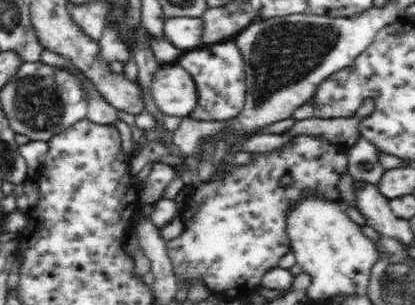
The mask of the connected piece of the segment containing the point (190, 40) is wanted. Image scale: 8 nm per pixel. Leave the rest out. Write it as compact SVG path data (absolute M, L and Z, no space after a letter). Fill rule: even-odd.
M168 17L163 25L164 30L168 30L168 38L172 38L176 47L186 50L199 48L204 28L204 21L200 17Z

